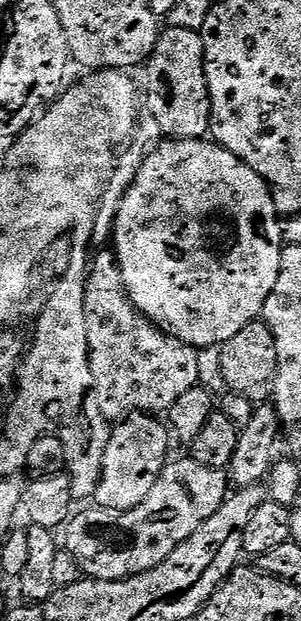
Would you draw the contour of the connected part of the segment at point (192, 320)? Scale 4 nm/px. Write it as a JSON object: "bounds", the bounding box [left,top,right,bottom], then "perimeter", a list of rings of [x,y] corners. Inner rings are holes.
{"bounds":[114,139,285,349],"perimeter":[[[168,139],[161,147],[156,147],[144,159],[144,164],[136,171],[136,180],[128,189],[120,208],[114,211],[114,230],[116,229],[116,247],[114,254],[120,265],[124,287],[132,298],[132,303],[144,316],[155,323],[167,335],[173,335],[178,341],[197,349],[204,347],[219,348],[234,333],[242,333],[246,325],[257,322],[263,316],[264,306],[278,281],[280,272],[280,253],[285,246],[284,228],[280,216],[276,214],[276,203],[272,199],[272,188],[250,165],[246,165],[234,153],[221,147],[215,141],[203,139]]]}

